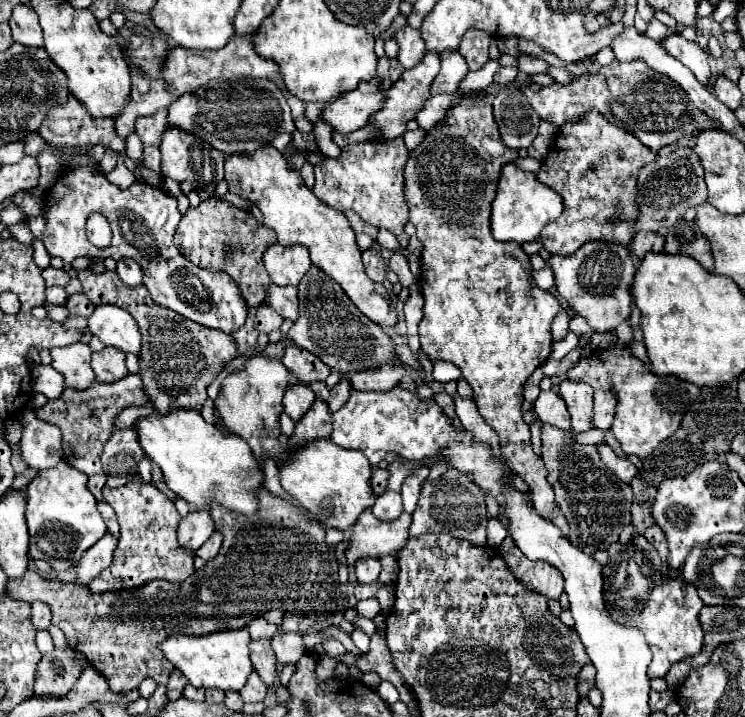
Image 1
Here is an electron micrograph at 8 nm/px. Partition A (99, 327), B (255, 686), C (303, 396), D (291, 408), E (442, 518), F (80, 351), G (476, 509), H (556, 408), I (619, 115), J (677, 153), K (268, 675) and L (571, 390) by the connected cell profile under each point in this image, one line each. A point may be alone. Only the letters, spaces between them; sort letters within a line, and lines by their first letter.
A
B
C D
E G
F
H
I
J
K
L

